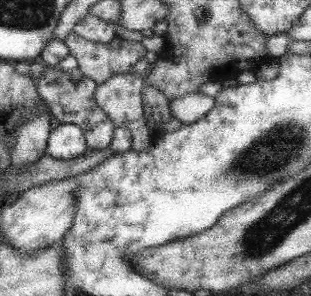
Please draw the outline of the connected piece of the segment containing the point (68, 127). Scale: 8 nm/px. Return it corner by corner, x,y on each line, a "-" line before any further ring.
74,123
60,124
53,130
47,154
59,160
72,160
89,150
85,130

